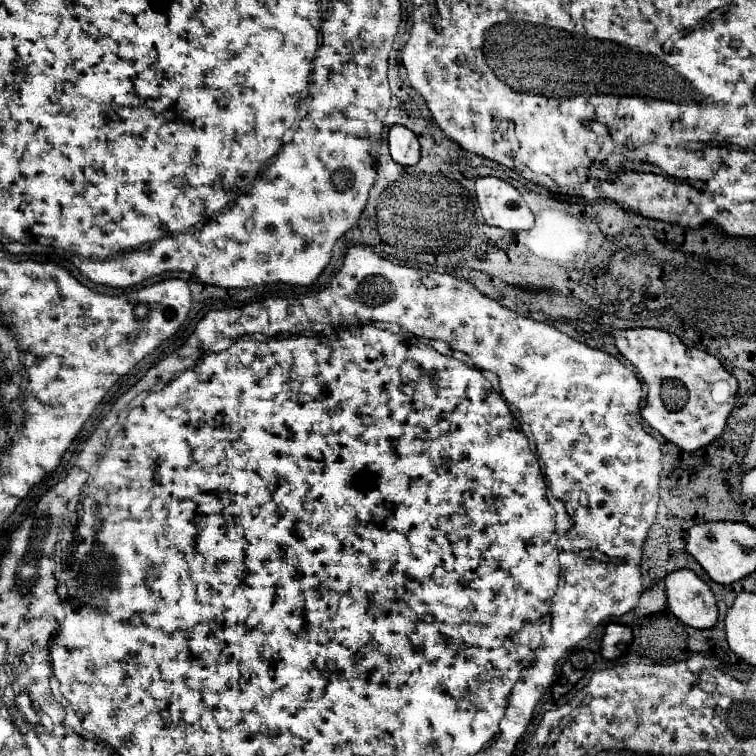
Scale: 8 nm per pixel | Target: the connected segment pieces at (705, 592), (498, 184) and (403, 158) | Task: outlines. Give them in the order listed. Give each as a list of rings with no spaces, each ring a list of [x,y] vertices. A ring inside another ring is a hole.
[[[689,568],[665,576],[669,610],[691,628],[713,628],[717,622],[717,604],[709,586]]]
[[[495,176],[477,178],[475,194],[479,208],[489,226],[503,230],[529,230],[533,226],[533,212],[525,204],[521,192],[509,182]]]
[[[395,124],[389,130],[389,152],[395,162],[413,166],[419,162],[419,140],[409,128]]]

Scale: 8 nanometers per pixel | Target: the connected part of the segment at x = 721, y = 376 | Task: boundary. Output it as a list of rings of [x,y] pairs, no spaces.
[[[617,328],[611,330],[611,338],[649,388],[641,416],[653,430],[687,452],[711,444],[723,432],[735,404],[737,380],[715,356],[697,348],[687,348],[675,334],[657,328]]]

